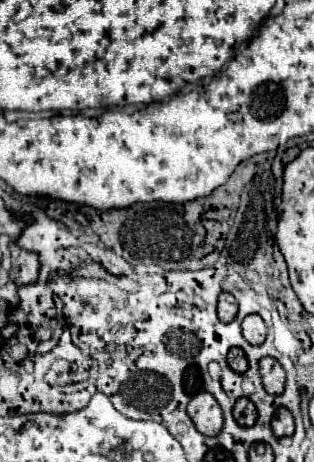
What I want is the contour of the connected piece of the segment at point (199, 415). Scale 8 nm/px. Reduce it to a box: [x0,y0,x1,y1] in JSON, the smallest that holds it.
[187,391,223,435]

